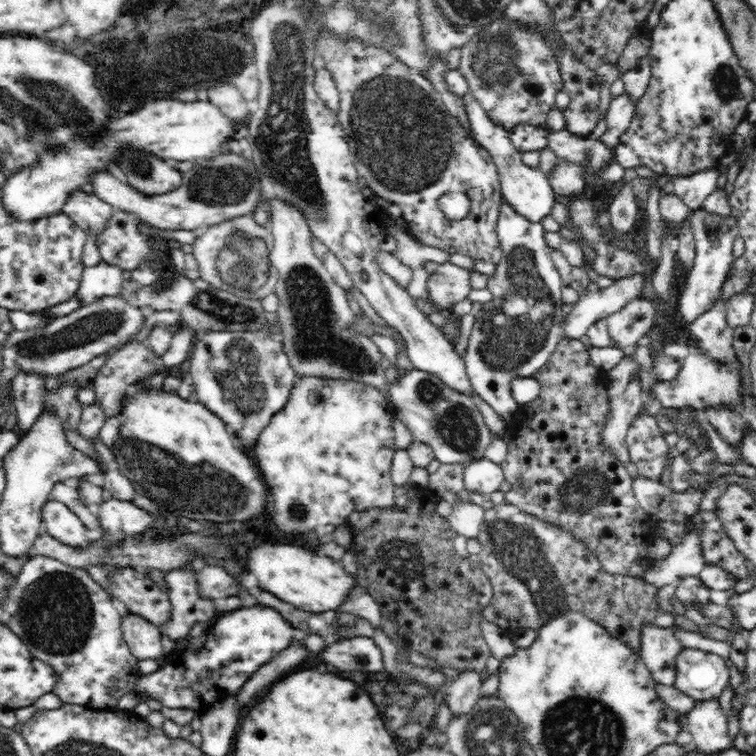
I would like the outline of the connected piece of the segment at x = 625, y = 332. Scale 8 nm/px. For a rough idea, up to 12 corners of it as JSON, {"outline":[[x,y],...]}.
{"outline":[[646,297],[607,316],[620,348],[650,332],[657,307]]}

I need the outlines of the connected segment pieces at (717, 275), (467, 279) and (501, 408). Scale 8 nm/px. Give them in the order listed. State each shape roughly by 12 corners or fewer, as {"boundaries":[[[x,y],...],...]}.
{"boundaries":[[[690,209],[692,270],[678,296],[679,323],[692,324],[720,294],[735,215]],[[453,263],[428,276],[434,308],[449,313],[468,299],[471,274]],[[501,200],[502,258],[463,356],[502,419],[563,334],[543,226]]]}

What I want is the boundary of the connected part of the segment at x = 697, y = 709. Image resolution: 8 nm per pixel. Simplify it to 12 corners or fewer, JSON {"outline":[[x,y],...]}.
{"outline":[[718,699],[696,701],[684,729],[704,754],[730,748]]}

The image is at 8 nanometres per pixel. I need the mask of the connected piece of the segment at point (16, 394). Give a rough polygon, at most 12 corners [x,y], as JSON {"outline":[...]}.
{"outline":[[42,373],[16,374],[9,382],[21,435],[43,412]]}

